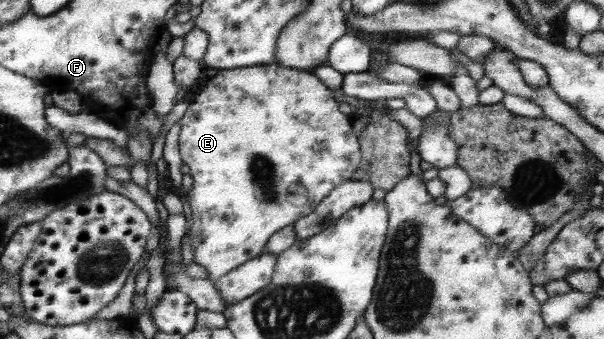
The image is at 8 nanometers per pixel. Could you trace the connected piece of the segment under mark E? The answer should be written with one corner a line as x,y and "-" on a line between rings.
276,62
247,68
217,70
215,75
208,78
206,85
194,95
187,110
179,119
181,128
177,137
177,144
182,163
188,167
188,173
193,181
190,191
186,193
192,217
189,244
194,252
193,262
204,267
208,272
206,279
214,281
217,277
230,272
231,269
238,268
245,261
262,254
263,245
271,233
282,229
285,225
294,224
296,220
307,216
308,213
314,211
316,205
332,189
351,179
355,169
359,167
361,151
358,151
356,135
352,133
350,115
340,115
338,104
339,102
334,98
331,90
315,74
289,68

